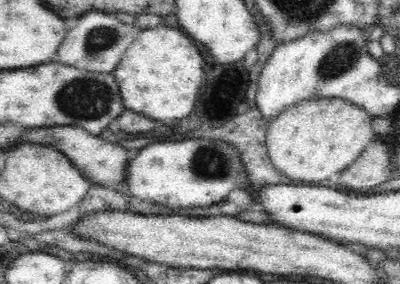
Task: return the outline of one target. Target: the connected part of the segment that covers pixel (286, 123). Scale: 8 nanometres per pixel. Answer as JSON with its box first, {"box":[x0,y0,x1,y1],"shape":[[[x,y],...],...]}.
{"box":[266,98,376,181],"shape":[[[309,98],[284,109],[266,125],[266,148],[269,157],[277,170],[283,175],[297,181],[336,181],[339,174],[348,168],[360,155],[363,149],[376,138],[371,128],[372,115],[365,109],[344,100],[343,98]]]}

